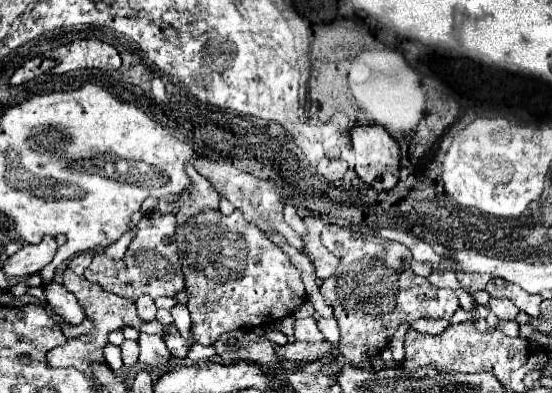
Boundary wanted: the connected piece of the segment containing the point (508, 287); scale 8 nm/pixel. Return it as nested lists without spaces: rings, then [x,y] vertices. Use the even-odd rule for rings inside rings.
[[[501,278],[491,280],[485,290],[491,297],[511,300],[518,309],[518,306],[526,307],[527,305],[527,292],[523,291],[519,285],[507,283]]]

